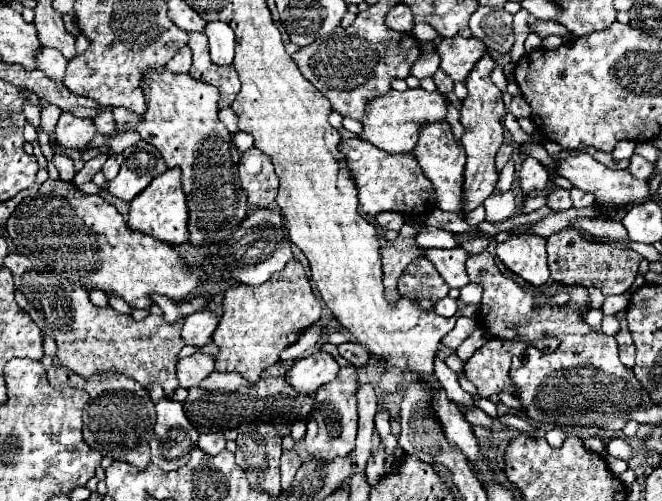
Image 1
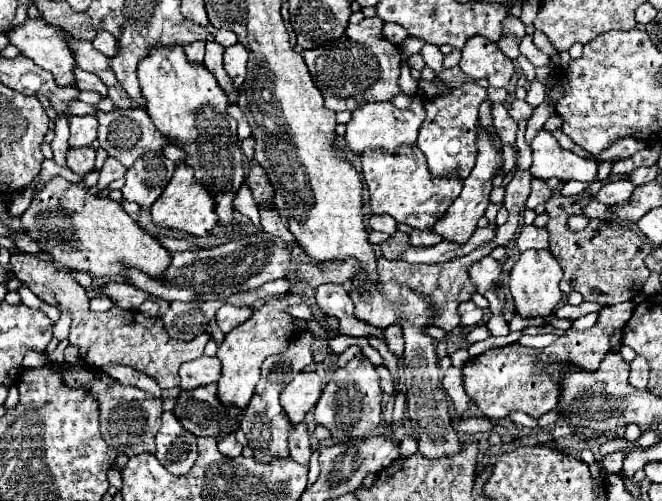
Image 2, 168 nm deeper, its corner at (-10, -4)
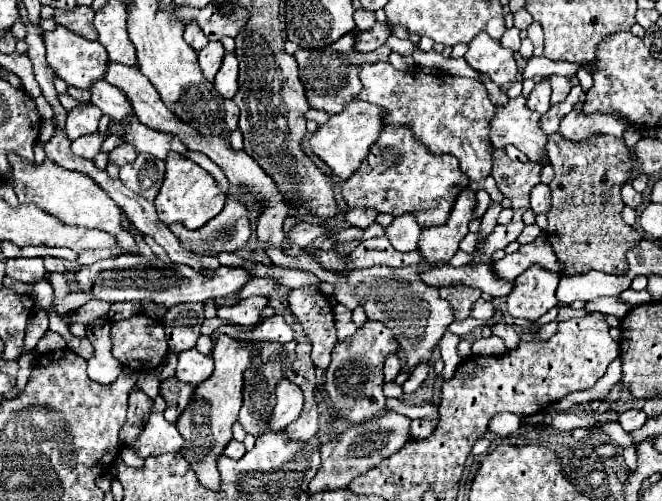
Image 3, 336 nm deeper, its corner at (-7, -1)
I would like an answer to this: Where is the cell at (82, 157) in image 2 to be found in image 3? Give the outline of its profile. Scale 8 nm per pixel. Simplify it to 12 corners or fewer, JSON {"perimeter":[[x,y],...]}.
{"perimeter":[[109,132],[81,136],[71,144],[75,156],[93,160]]}

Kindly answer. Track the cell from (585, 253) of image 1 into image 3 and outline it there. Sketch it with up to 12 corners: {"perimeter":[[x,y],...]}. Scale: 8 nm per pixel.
{"perimeter":[[623,138],[547,152],[547,240],[561,274],[625,274],[643,234],[621,220]]}

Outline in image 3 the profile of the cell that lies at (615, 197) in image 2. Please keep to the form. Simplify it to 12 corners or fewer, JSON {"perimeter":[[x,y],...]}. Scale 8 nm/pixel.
{"perimeter":[[631,182],[623,184],[623,202],[631,208],[643,202],[641,194],[633,190]]}

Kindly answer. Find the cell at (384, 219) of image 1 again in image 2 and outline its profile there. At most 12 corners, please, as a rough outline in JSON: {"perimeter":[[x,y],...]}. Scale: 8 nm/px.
{"perimeter":[[372,215],[368,225],[374,231],[392,233],[396,221],[390,215]]}

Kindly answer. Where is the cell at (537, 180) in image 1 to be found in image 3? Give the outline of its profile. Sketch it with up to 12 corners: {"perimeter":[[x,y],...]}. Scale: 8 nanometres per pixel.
{"perimeter":[[537,184],[531,190],[531,210],[549,210],[549,186]]}

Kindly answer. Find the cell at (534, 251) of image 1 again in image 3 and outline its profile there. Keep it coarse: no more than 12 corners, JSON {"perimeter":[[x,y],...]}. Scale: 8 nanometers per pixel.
{"perimeter":[[531,266],[515,278],[507,312],[537,320],[559,304],[559,274]]}

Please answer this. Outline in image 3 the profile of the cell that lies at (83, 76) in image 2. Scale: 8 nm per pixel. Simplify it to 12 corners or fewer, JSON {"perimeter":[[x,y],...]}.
{"perimeter":[[97,80],[91,102],[111,120],[131,114],[125,94]]}

